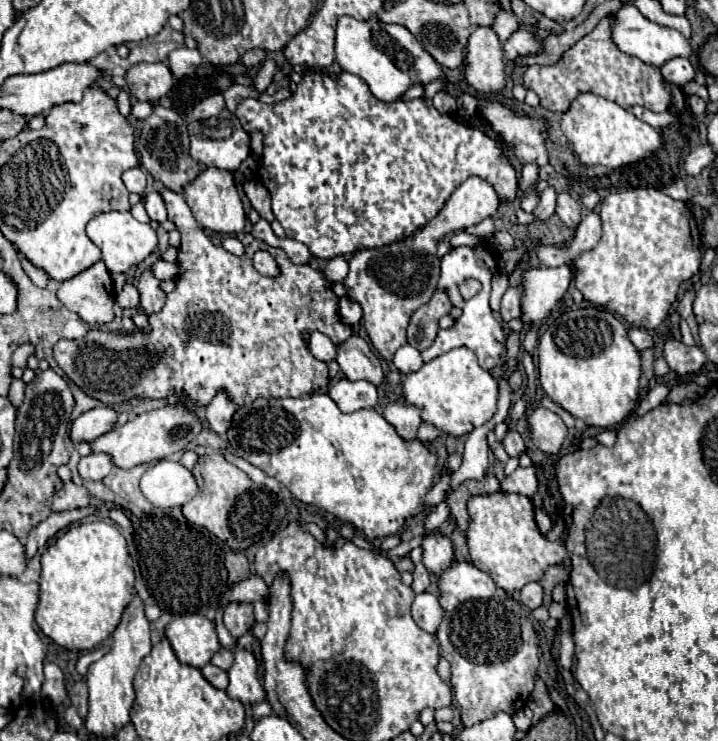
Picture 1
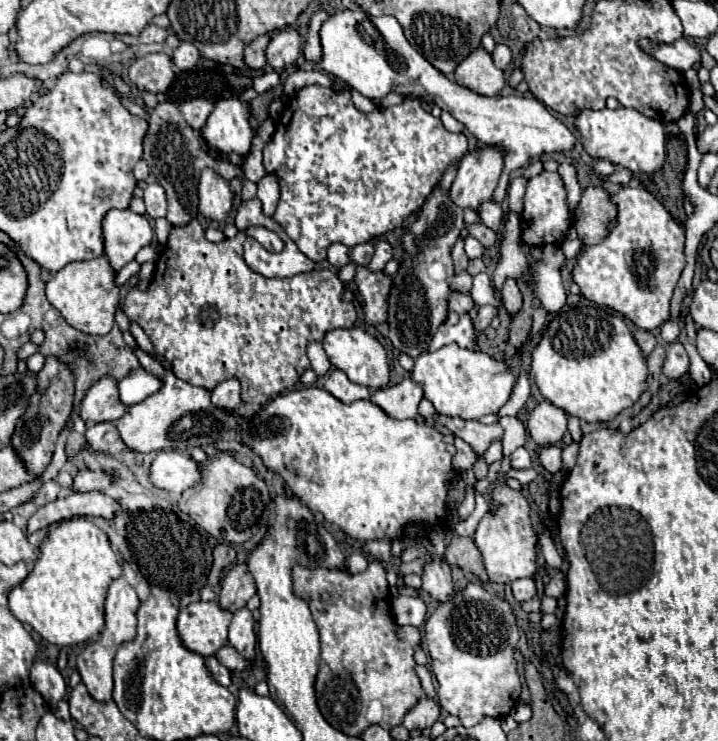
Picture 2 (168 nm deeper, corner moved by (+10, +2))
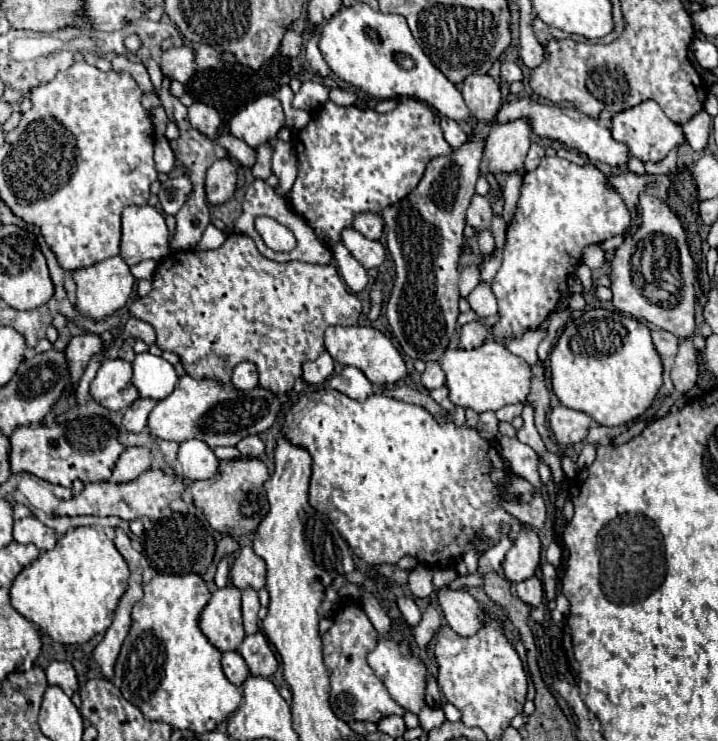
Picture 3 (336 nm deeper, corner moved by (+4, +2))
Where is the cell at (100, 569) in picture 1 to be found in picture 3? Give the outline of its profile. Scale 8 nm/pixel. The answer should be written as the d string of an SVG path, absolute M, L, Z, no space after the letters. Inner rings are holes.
M72 528L58 544L22 570L10 590L12 606L38 624L54 642L82 644L112 624L116 604L128 586L128 566L114 542L96 528Z

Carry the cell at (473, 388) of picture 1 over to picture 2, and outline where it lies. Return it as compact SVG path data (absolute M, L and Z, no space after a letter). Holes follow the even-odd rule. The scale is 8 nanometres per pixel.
M448 344L418 356L412 378L424 386L424 396L434 404L436 412L464 420L496 414L508 402L516 384L514 370L506 360L498 360L482 350L464 350L458 344Z

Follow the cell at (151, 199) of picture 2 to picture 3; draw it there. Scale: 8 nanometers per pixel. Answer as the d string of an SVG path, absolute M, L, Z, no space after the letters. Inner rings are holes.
M176 176L176 178L168 178L166 182L162 182L158 200L160 200L164 214L174 216L180 210L180 206L186 202L190 190L192 190L192 184L190 184L188 176Z

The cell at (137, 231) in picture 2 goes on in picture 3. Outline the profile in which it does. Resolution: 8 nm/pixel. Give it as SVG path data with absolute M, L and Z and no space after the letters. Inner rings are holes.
M128 206L122 212L120 256L128 266L140 260L162 260L170 254L164 216L152 206Z

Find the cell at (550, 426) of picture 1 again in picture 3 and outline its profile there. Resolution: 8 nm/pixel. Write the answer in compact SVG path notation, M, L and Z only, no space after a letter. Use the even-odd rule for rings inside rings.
M556 406L548 414L548 426L552 430L554 440L560 446L568 446L584 440L588 434L590 422L592 422L590 416L566 406Z

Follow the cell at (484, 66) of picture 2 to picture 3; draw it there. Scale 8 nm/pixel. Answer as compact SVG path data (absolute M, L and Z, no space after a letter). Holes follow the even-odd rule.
M490 74L466 76L462 82L462 96L472 116L478 118L478 126L474 130L476 136L450 156L434 158L416 190L396 206L388 206L382 214L384 224L388 226L388 250L396 264L396 280L388 298L386 318L402 350L410 358L424 362L440 360L456 334L456 320L460 314L458 258L464 242L464 216L474 196L484 138L502 104L500 86Z

